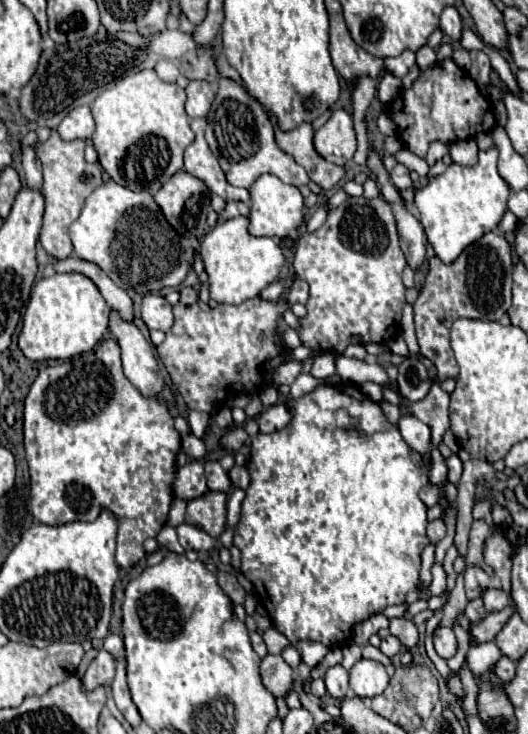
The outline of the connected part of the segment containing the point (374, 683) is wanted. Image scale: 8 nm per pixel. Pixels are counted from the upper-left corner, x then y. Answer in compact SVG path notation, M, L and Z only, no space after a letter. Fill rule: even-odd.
M360 659L350 669L350 687L358 697L376 697L388 687L388 673L386 667L378 661Z

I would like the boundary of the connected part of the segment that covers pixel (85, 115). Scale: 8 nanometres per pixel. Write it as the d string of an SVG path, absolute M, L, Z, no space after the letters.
M88 105L72 109L62 123L58 125L58 133L62 139L72 141L72 139L88 139L94 133L94 119L90 113Z

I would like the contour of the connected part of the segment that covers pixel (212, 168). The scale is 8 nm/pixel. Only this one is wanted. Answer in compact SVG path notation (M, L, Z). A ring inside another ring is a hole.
M192 119L192 131L196 133L194 143L184 151L184 169L192 173L194 177L200 177L212 193L220 195L226 201L250 201L248 189L238 189L232 187L226 181L224 171L218 165L218 159L212 155L206 139L204 139L204 129L206 129L206 119Z

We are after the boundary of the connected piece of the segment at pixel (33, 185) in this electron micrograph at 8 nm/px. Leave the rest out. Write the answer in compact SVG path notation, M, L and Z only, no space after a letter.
M26 147L22 151L22 165L26 173L26 187L38 191L42 187L42 169L40 169L40 161L36 159L34 147Z

